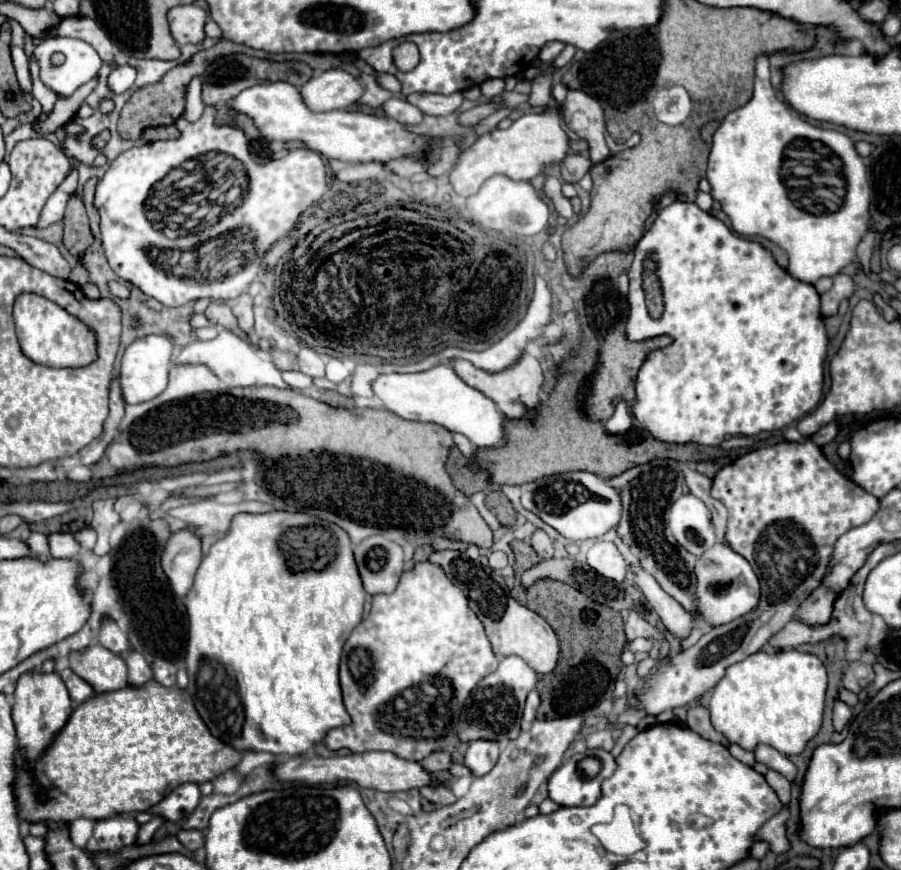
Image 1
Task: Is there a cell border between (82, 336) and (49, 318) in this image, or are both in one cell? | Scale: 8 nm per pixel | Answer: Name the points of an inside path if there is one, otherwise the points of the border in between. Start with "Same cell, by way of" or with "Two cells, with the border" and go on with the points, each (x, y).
Same cell, by way of (78, 327)

